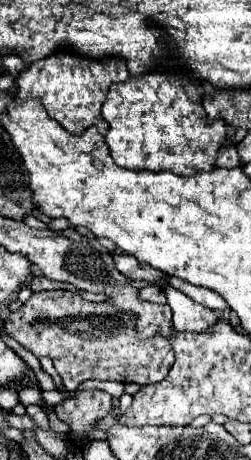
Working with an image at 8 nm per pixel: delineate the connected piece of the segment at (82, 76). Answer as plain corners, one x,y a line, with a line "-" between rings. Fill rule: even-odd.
59,48
51,56
29,64
27,70
17,76
17,96
21,100
39,98
47,114
71,134
81,134
89,126
97,126
97,130
105,134
109,126
101,116
101,104
109,86
113,82
123,82
125,78
129,78
129,70
125,68
125,60
117,56
97,60
81,56
69,48

